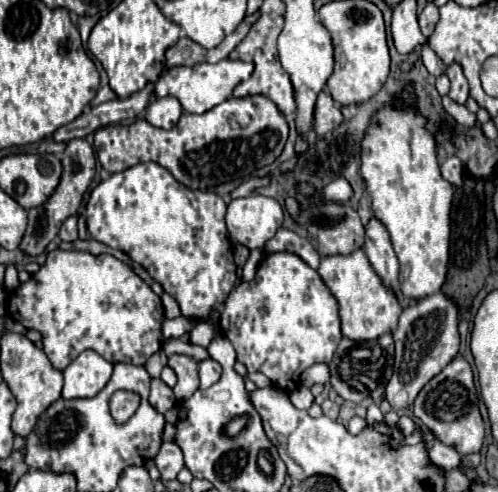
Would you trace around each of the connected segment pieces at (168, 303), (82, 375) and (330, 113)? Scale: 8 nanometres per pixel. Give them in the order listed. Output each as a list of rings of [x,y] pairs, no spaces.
[[[162,294],[162,306],[164,306],[164,316],[166,318],[178,318],[180,316],[180,308],[178,308],[178,304],[172,296]]]
[[[84,350],[66,370],[62,398],[92,398],[112,376],[112,364],[94,350]]]
[[[324,90],[318,94],[316,110],[314,110],[314,132],[324,136],[342,124],[342,112],[332,100],[332,96]]]

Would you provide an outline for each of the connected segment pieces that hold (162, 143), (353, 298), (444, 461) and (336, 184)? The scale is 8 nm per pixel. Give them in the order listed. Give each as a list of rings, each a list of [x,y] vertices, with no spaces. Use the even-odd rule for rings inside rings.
[[[246,96],[246,98],[230,98],[204,114],[182,112],[178,124],[170,130],[156,128],[140,118],[134,120],[132,124],[126,124],[126,126],[112,124],[112,126],[98,128],[94,132],[94,148],[96,148],[102,168],[108,170],[110,174],[122,172],[122,170],[126,170],[134,164],[140,164],[140,162],[156,162],[162,168],[166,168],[186,188],[206,190],[210,186],[218,186],[224,182],[246,178],[246,176],[254,174],[254,170],[270,166],[280,156],[280,152],[286,144],[286,138],[288,138],[288,124],[286,124],[284,116],[280,114],[280,110],[276,108],[276,104],[266,96]],[[232,118],[236,122],[234,126],[230,124]]]
[[[356,250],[348,256],[322,258],[318,272],[338,302],[342,336],[350,340],[374,340],[386,332],[396,330],[402,306],[398,298],[380,282],[362,250]]]
[[[422,430],[422,442],[424,442],[424,446],[428,448],[428,456],[432,456],[432,462],[434,462],[440,470],[446,472],[446,470],[458,468],[458,464],[460,464],[460,454],[458,454],[454,448],[442,444],[432,432]]]
[[[344,178],[332,180],[330,184],[324,186],[324,198],[326,198],[326,200],[334,200],[334,202],[348,202],[350,196],[352,196],[352,186],[350,186]]]

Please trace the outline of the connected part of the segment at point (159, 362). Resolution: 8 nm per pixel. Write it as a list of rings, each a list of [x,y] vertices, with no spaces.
[[[164,350],[152,354],[152,356],[148,358],[148,362],[146,362],[146,366],[148,366],[148,374],[150,374],[152,378],[158,378],[160,372],[162,372],[162,368],[166,366],[166,362],[168,362],[168,356],[164,354]]]

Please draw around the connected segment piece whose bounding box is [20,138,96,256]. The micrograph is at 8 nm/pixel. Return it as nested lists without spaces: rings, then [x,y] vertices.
[[[76,138],[76,140],[70,140],[66,144],[64,156],[62,156],[62,178],[60,178],[60,184],[56,186],[56,192],[52,192],[52,196],[40,208],[28,210],[28,230],[26,230],[26,234],[22,238],[22,244],[20,244],[22,252],[26,252],[30,256],[38,256],[58,236],[60,224],[70,214],[76,214],[76,210],[80,208],[82,198],[84,198],[88,186],[94,180],[94,166],[96,166],[94,150],[84,138]]]

